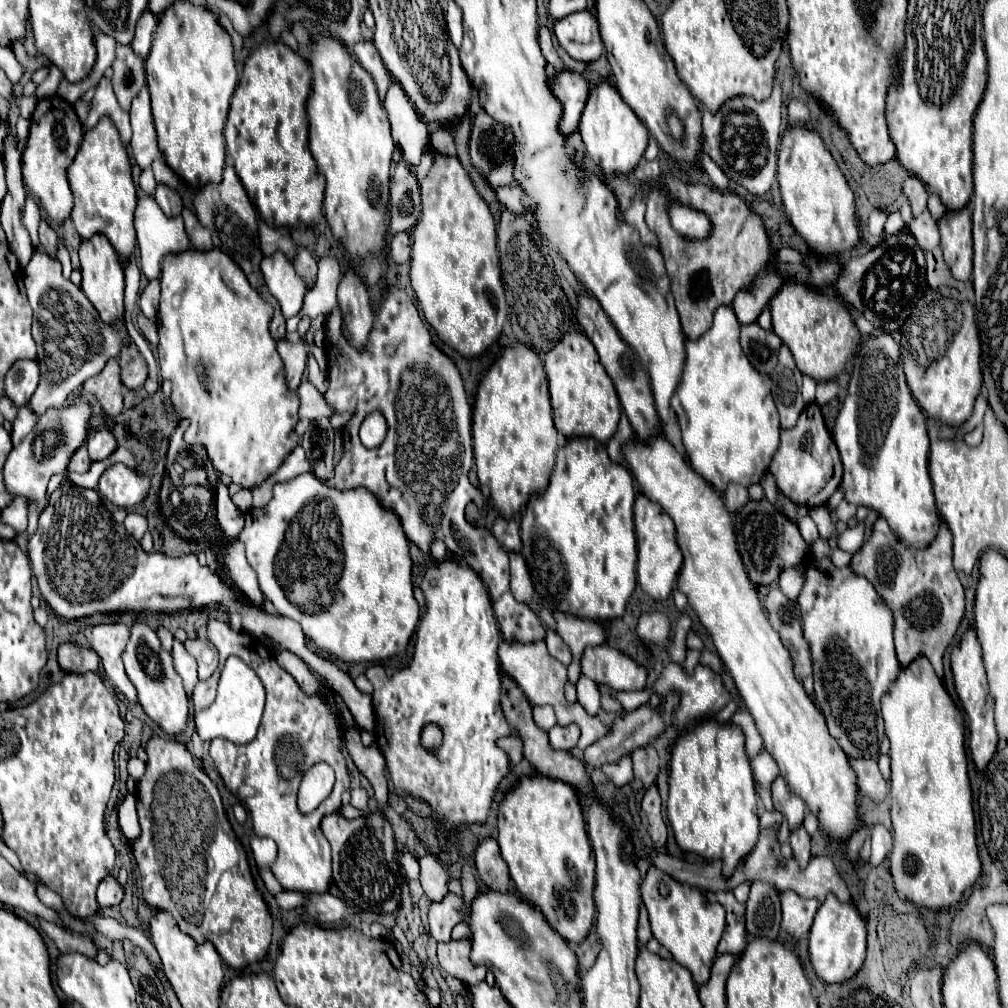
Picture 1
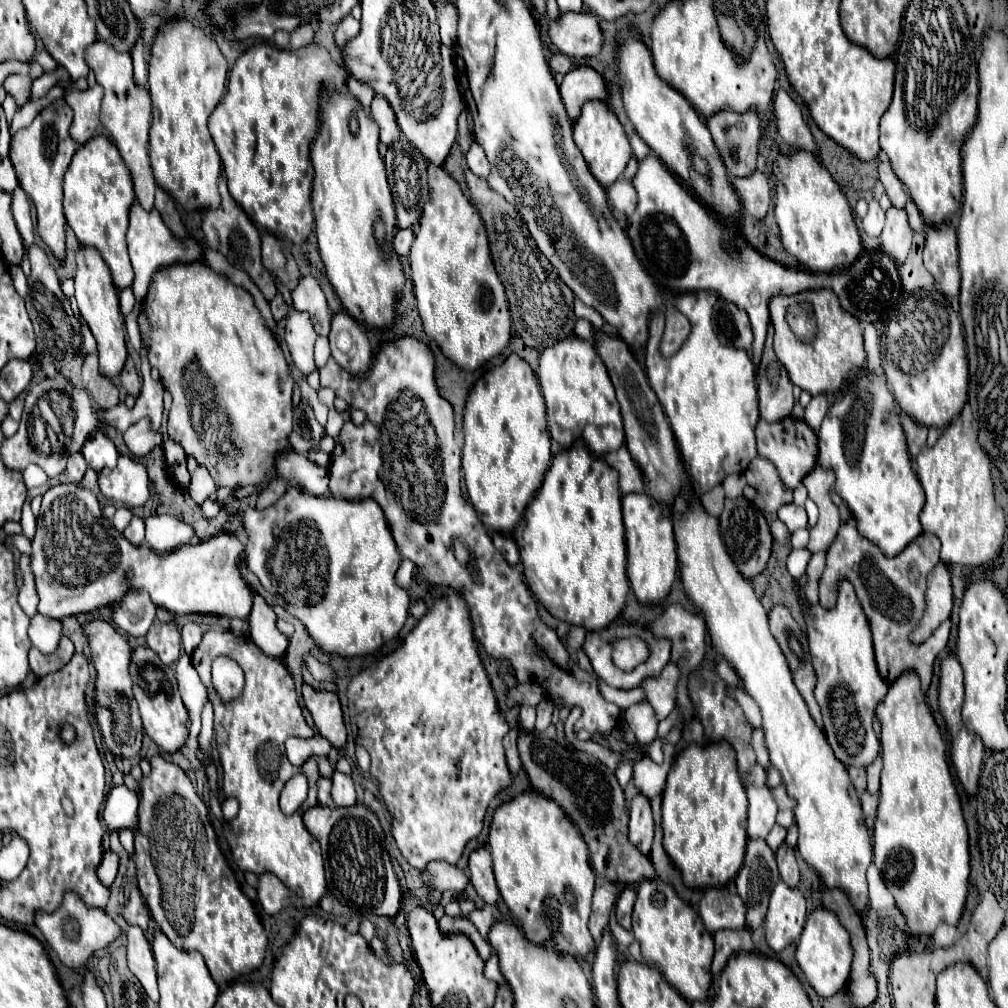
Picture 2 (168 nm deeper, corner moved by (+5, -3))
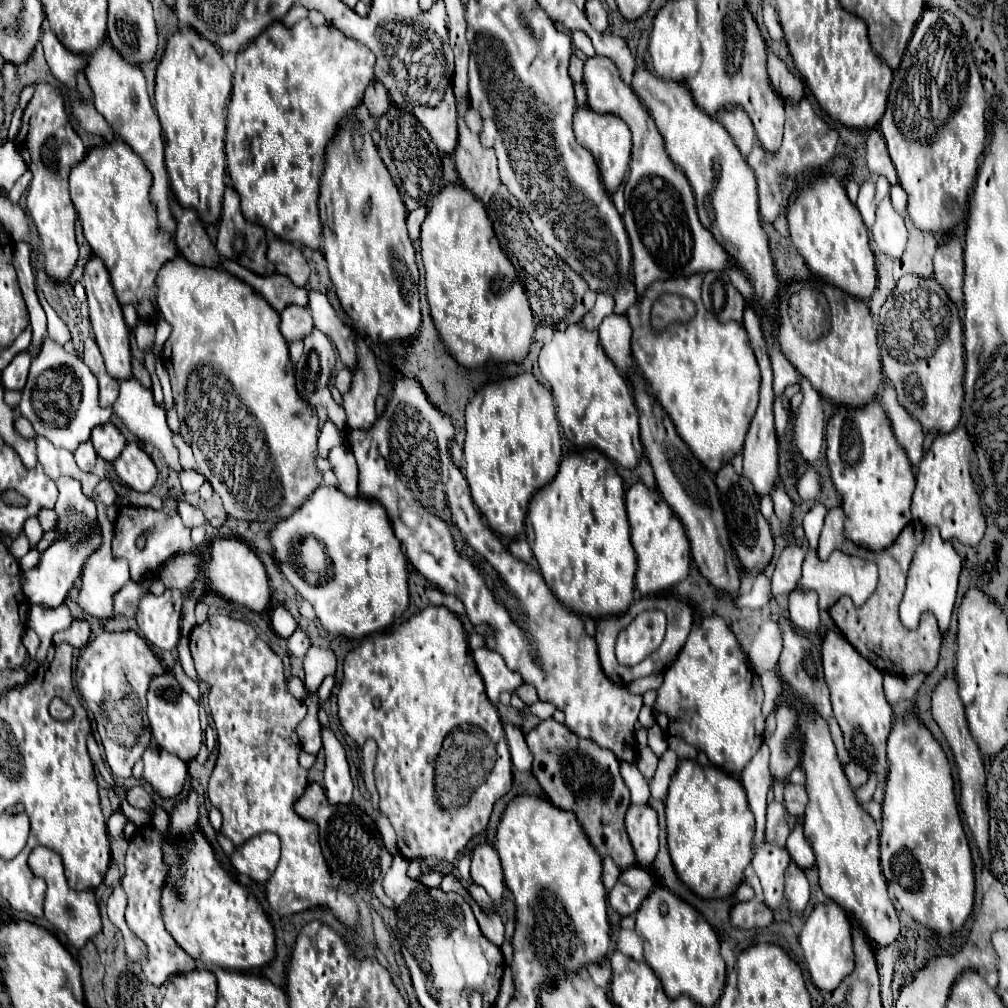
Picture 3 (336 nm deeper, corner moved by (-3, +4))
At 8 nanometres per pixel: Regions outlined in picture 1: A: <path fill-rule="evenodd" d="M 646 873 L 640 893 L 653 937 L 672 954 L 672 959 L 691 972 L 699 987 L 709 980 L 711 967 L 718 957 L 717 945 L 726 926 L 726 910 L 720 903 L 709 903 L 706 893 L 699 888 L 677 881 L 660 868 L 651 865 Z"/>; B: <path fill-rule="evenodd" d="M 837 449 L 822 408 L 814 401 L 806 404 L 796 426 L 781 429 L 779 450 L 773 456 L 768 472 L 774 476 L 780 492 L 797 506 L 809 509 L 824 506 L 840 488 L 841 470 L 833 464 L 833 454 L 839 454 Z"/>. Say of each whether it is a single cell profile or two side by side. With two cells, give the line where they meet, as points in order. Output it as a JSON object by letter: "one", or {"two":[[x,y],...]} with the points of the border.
{"A":"one","B":"one"}

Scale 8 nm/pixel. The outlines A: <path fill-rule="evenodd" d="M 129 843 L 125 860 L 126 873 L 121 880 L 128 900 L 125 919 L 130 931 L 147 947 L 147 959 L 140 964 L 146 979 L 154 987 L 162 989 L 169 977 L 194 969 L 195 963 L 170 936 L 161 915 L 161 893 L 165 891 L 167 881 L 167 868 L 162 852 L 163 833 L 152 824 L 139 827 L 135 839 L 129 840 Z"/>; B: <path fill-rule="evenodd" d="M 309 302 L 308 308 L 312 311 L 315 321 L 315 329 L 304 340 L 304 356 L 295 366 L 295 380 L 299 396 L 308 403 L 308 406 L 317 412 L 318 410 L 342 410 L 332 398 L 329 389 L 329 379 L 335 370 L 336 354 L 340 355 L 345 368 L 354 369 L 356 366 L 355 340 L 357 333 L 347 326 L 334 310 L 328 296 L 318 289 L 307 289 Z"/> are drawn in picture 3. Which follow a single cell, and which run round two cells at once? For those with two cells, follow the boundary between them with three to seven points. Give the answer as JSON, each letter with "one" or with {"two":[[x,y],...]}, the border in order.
{"A":"one","B":{"two":[[315,329],[317,328],[329,339],[331,346],[337,353]]}}

